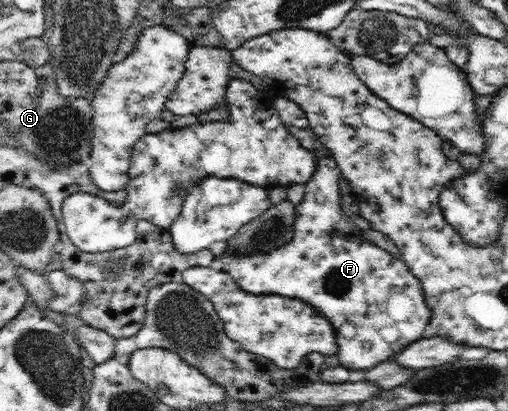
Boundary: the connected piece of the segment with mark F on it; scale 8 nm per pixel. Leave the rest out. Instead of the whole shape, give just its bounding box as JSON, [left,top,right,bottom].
[219,97,431,370]

